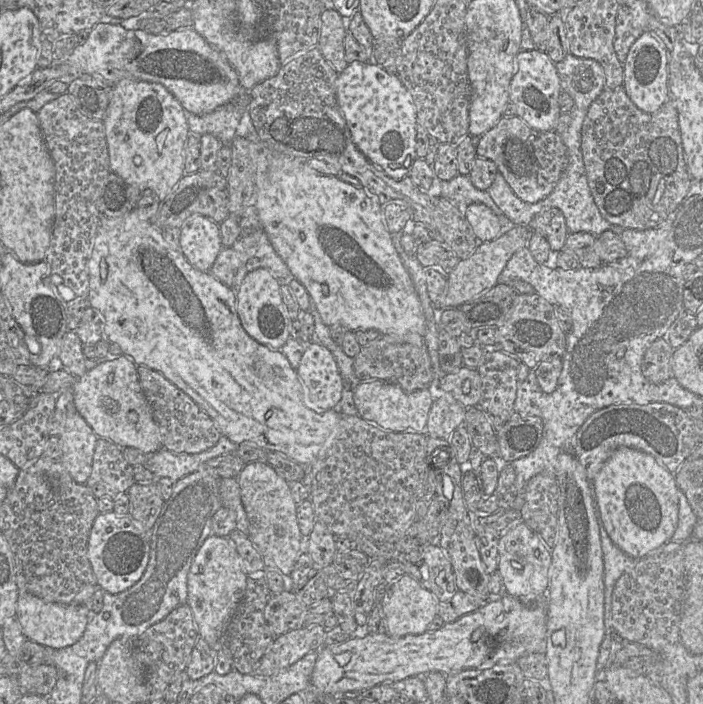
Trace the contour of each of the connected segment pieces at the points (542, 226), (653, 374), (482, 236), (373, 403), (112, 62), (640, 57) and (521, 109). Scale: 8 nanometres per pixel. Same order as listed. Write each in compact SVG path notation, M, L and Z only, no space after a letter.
M550 208L538 214L532 219L528 227L531 231L541 234L554 252L563 249L570 233L563 213L557 208Z
M666 337L656 339L647 349L642 362L644 377L659 384L673 377L671 358L674 349L668 343Z
M482 203L470 204L466 209L465 217L480 242L491 241L503 233L500 218Z
M360 381L354 390L354 403L358 415L367 422L385 431L425 433L433 396L429 389L412 392L403 390L398 384L390 381Z
M99 22L83 44L65 59L54 62L70 63L82 73L99 76L112 85L122 79L162 84L192 114L212 112L240 96L250 100L248 90L242 90L238 74L225 56L195 29L155 35Z
M644 32L630 47L624 67L623 88L635 106L643 112L654 113L670 99L670 53L654 32Z
M530 50L516 56L516 69L510 82L510 101L515 105L517 117L537 131L553 131L561 114L559 96L562 88L555 63L544 51Z

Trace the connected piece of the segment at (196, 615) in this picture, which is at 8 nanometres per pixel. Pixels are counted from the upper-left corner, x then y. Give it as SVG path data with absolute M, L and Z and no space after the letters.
M209 536L198 550L187 578L189 605L199 636L209 645L218 646L228 622L246 591L246 574L235 545L229 537Z

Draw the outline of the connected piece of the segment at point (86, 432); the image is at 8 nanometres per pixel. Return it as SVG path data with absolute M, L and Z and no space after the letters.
M72 389L59 393L56 409L64 414L64 427L60 435L62 465L79 484L86 484L91 471L97 435L79 414L74 404Z

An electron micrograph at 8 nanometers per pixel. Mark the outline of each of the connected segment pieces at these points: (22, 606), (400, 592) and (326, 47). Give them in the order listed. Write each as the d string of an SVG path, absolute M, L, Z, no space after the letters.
M19 593L16 619L28 640L47 648L63 649L81 638L90 619L90 609L83 605L47 602L30 593Z
M404 574L386 589L381 598L389 635L421 634L437 616L438 600L413 576Z
M334 8L321 14L322 28L318 47L324 58L339 74L348 65L345 58L344 39L348 32L344 17Z

